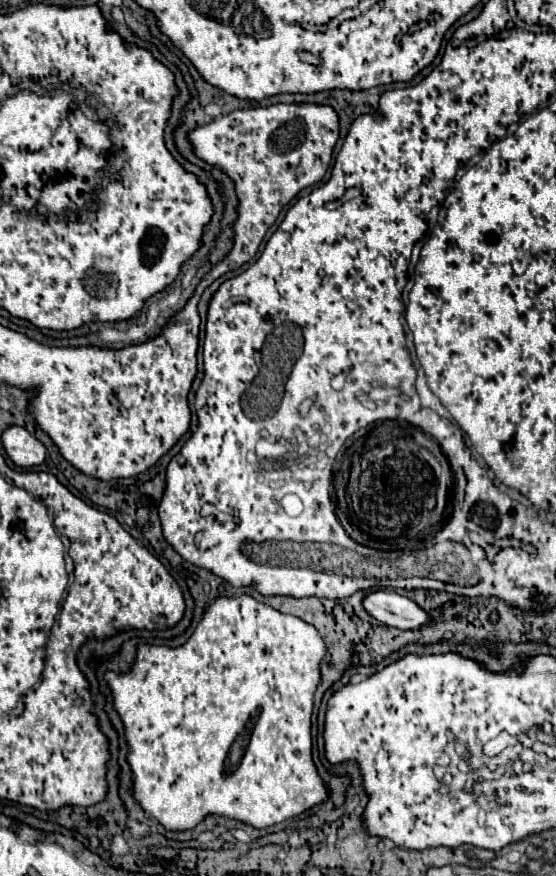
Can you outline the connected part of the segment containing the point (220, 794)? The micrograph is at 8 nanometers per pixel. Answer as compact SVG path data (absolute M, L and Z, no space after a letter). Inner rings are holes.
M250 594L232 596L232 598L216 598L206 608L206 614L202 622L196 626L190 640L180 648L150 646L150 644L138 646L138 656L132 670L128 674L108 672L106 680L114 694L114 706L126 726L126 742L130 746L128 762L134 772L134 796L142 804L142 808L168 830L190 830L198 822L202 822L204 816L208 814L234 818L234 820L252 824L254 828L268 828L272 824L284 822L286 818L294 818L302 814L304 810L324 802L328 794L312 762L312 738L310 738L310 716L312 716L312 706L314 706L314 692L320 682L320 660L324 658L324 654L326 654L326 646L314 626L302 622L296 616L282 614L258 602Z

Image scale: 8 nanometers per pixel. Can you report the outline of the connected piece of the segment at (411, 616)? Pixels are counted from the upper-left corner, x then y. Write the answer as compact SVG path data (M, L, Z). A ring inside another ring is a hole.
M374 590L362 600L362 606L376 620L400 630L414 630L430 622L428 614L416 602L394 590Z

